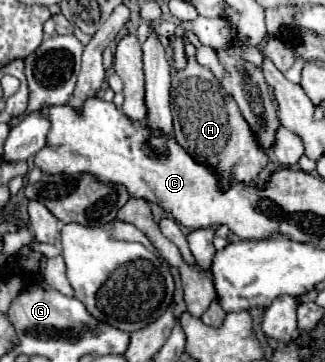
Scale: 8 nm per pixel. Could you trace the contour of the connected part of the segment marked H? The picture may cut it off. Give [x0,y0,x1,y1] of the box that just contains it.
[170,63,268,191]

